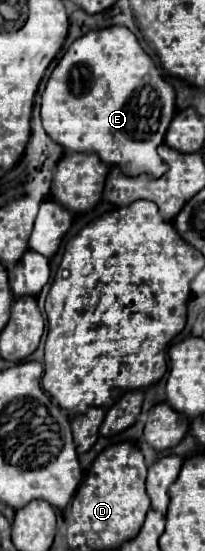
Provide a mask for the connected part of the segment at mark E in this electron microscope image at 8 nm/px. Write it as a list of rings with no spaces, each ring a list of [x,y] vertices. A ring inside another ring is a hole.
[[[126,26],[90,30],[74,40],[62,56],[62,62],[58,62],[50,74],[42,94],[42,124],[54,142],[74,152],[94,152],[102,162],[120,166],[126,176],[150,174],[152,178],[160,178],[168,170],[156,148],[162,144],[172,116],[174,88],[160,76],[152,58],[142,50],[136,36]]]

